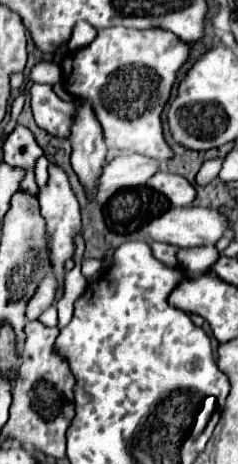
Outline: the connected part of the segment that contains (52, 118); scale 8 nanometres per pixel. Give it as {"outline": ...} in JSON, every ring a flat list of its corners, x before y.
{"outline":[[36,83,30,95,32,95,32,113,36,123,56,137,68,137,68,129,74,117,74,105,62,101,52,91,52,85]]}

